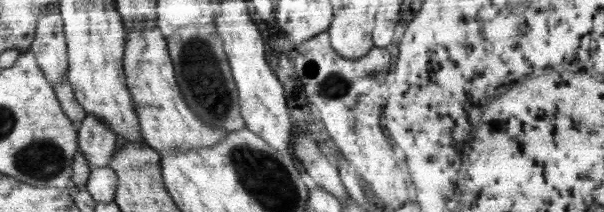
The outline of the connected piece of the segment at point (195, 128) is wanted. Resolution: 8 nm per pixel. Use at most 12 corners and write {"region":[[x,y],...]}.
{"region":[[155,22],[126,31],[125,83],[147,145],[211,148]]}

